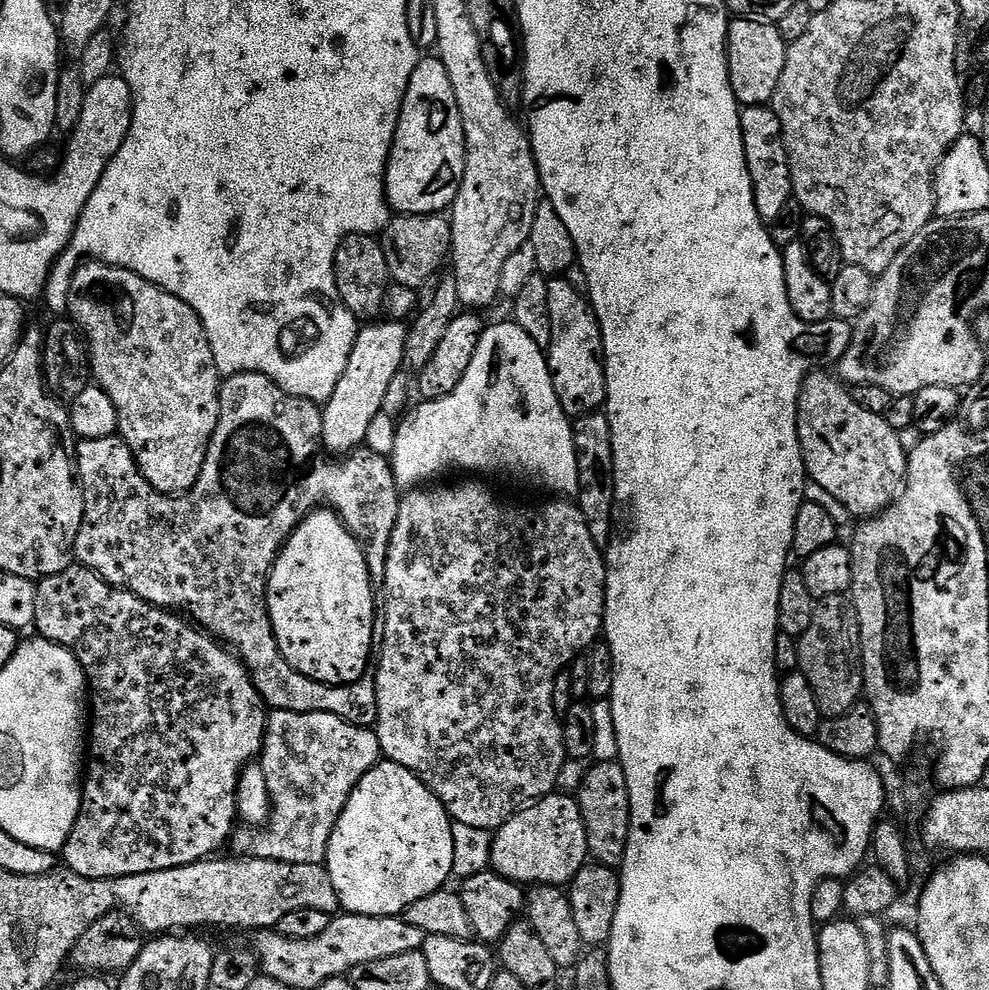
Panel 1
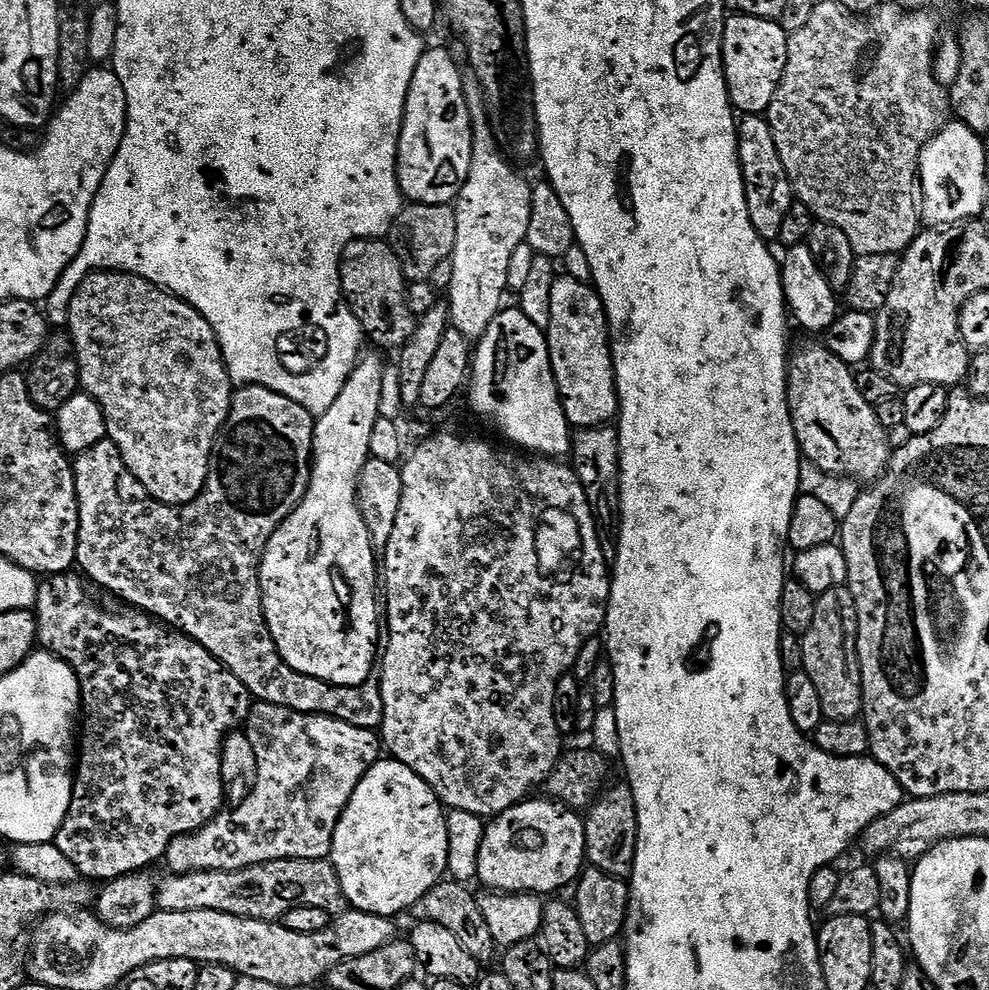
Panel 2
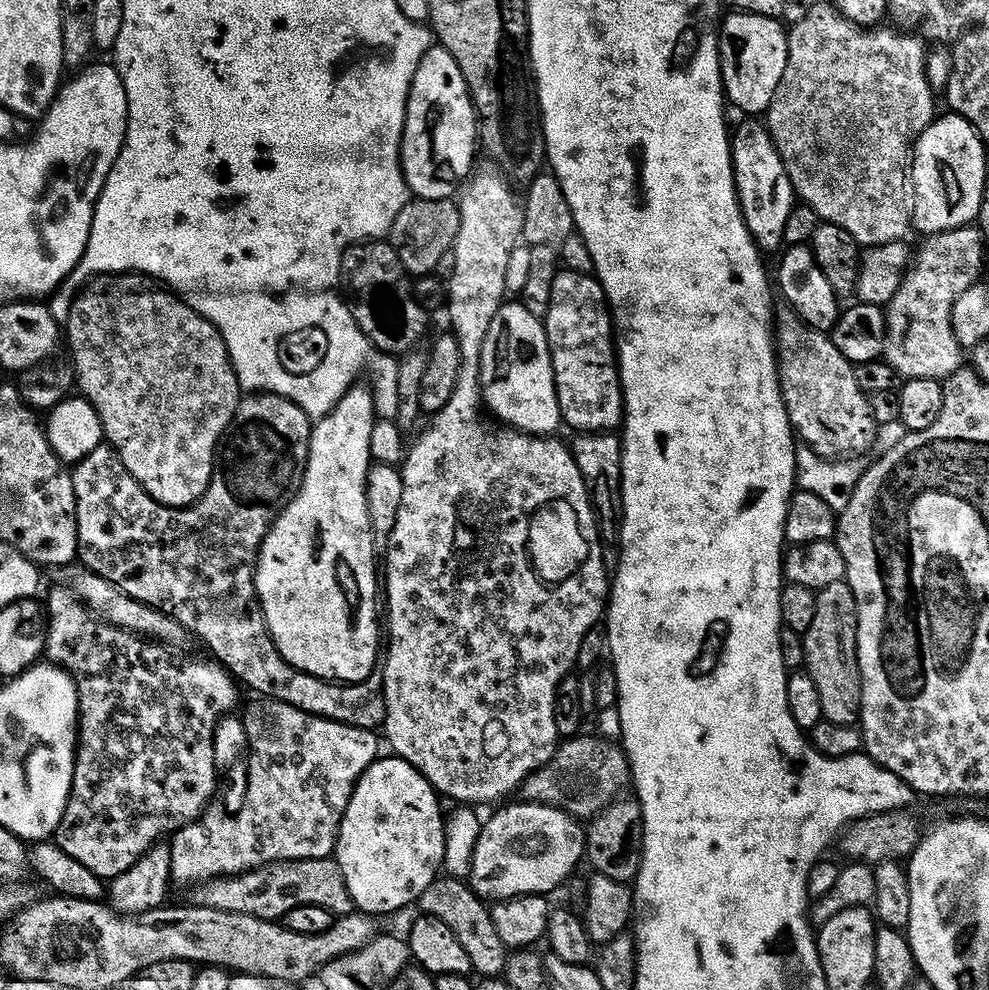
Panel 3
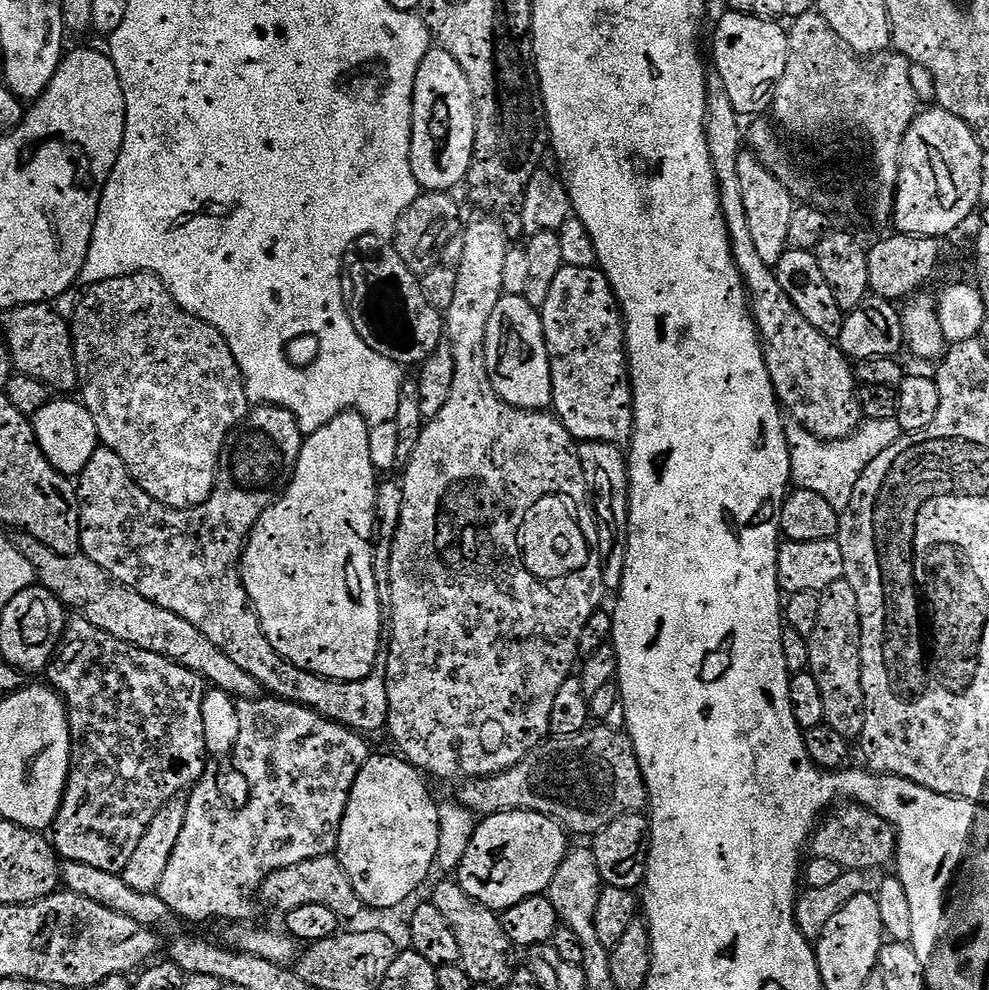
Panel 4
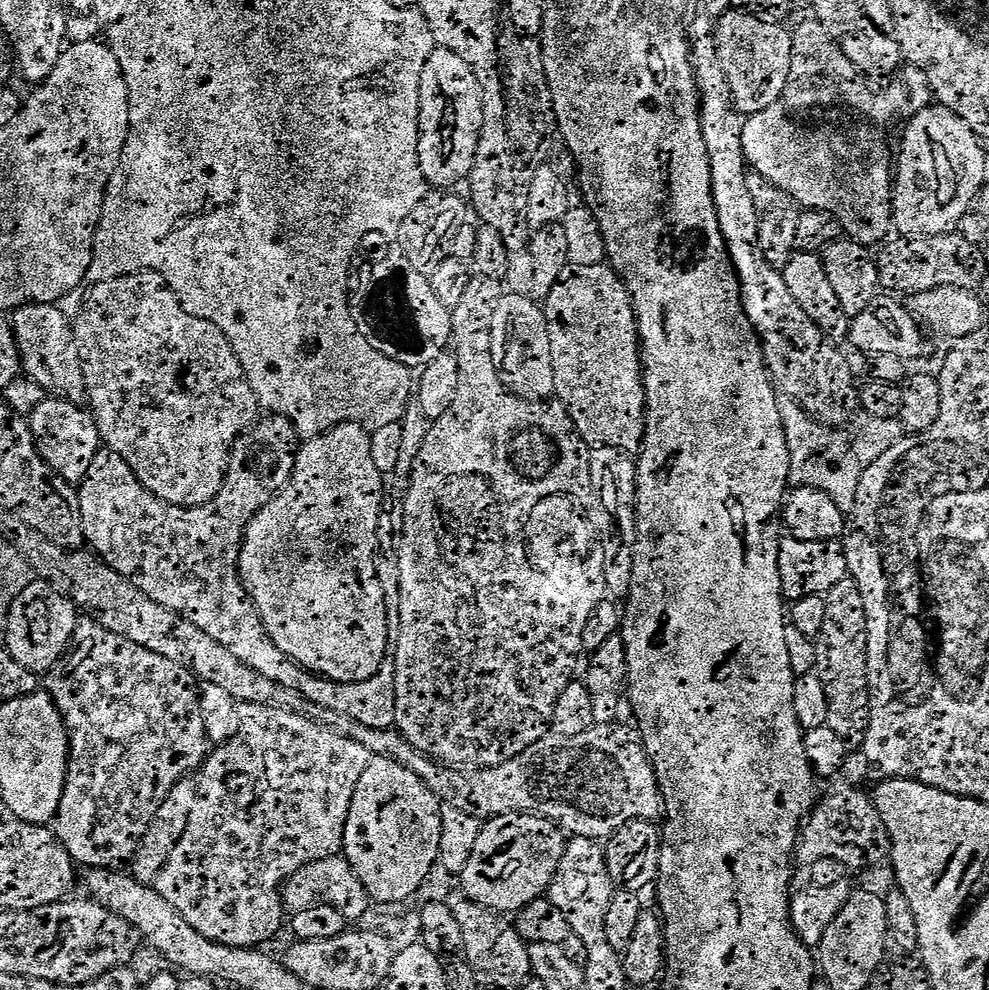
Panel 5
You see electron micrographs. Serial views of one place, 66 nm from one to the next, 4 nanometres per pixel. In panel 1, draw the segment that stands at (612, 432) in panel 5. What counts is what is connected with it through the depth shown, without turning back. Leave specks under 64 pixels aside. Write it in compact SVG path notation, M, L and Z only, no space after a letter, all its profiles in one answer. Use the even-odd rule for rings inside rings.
M567 278L549 279L548 297L552 341L546 349L546 355L558 402L562 402L564 412L570 418L601 411L605 407L608 395L604 373L604 347L598 317L594 314L587 295L570 286Z

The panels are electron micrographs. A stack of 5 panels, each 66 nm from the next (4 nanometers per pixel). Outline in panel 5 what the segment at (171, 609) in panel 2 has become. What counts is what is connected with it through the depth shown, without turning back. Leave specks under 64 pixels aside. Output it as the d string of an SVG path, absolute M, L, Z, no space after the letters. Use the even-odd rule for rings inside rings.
M268 414L257 419L234 442L222 490L214 494L210 502L193 508L179 508L177 504L168 504L150 494L140 485L134 470L130 470L130 466L126 466L126 462L122 462L114 450L101 447L94 462L90 462L90 470L86 470L86 478L78 484L84 539L103 563L110 565L115 572L122 574L122 578L142 590L146 598L158 602L158 606L166 606L166 610L174 610L174 614L186 618L186 622L194 622L198 630L210 634L214 642L222 642L222 646L226 646L234 658L246 662L250 670L258 670L258 674L266 674L266 678L276 680L287 688L296 688L310 702L326 710L338 710L338 714L346 714L354 718L354 722L362 722L362 726L393 727L396 723L395 655L385 656L378 674L366 682L343 684L309 674L305 669L294 666L282 654L282 650L274 646L270 634L266 634L266 626L258 614L256 604L248 597L244 583L240 581L240 547L244 544L246 530L258 510L269 504L287 486L292 476L292 467L296 461L292 440L294 441L292 424L284 416Z

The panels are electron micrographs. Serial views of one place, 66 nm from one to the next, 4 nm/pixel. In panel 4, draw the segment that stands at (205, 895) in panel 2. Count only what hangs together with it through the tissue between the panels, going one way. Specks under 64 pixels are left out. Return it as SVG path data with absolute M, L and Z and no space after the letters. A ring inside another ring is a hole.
M335 855L310 858L306 862L298 862L298 866L278 870L265 878L264 883L260 885L258 896L270 907L277 908L280 914L298 910L298 906L326 906L334 910L334 914L340 917L341 921L348 922L362 911L358 894Z

